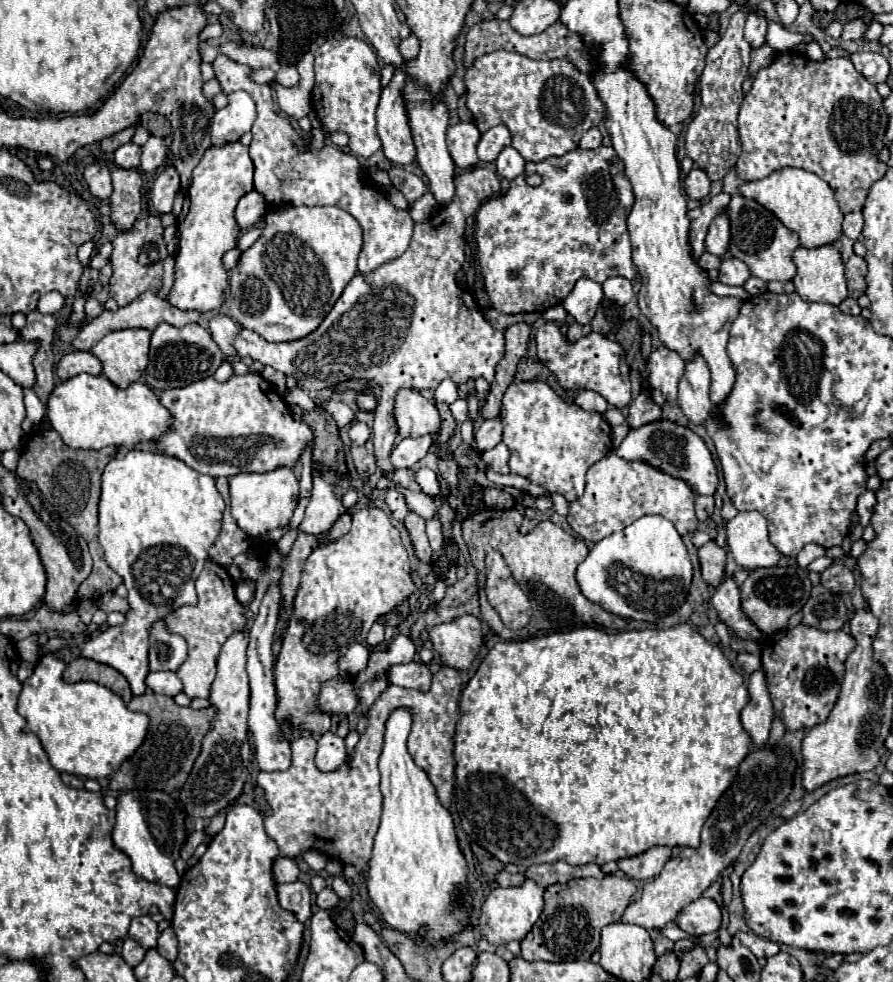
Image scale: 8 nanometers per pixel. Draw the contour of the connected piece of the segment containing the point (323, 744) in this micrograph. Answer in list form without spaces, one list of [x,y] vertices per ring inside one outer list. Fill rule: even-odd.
[[[324,733],[318,739],[318,753],[316,753],[316,767],[324,773],[336,771],[346,759],[344,739],[336,733]]]

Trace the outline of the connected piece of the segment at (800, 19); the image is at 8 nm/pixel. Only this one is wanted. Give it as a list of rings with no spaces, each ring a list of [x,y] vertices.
[[[806,1],[801,5],[799,11],[800,13],[798,13],[796,21],[790,25],[790,29],[792,29],[792,31],[796,31],[796,33],[808,33],[808,35],[812,35],[818,43],[822,43],[822,41],[824,41],[824,31],[822,31],[822,29],[818,29],[818,27],[812,23],[814,9],[812,9],[810,1]]]

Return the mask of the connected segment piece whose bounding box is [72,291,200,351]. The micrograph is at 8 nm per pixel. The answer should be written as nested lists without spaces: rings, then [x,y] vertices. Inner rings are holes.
[[[146,291],[142,293],[136,301],[128,303],[126,307],[120,307],[118,311],[108,311],[104,309],[98,317],[90,319],[82,329],[80,333],[76,335],[76,339],[72,341],[72,347],[74,351],[90,351],[94,343],[98,343],[106,333],[112,333],[112,331],[118,331],[118,329],[136,329],[136,327],[142,327],[142,329],[148,329],[148,331],[154,331],[162,321],[174,325],[174,327],[184,327],[188,323],[196,323],[200,319],[200,313],[198,311],[182,311],[174,305],[168,303],[168,299],[160,299],[156,293],[152,291]]]

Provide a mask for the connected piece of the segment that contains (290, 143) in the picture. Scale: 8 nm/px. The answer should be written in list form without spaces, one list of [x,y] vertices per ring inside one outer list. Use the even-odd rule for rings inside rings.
[[[222,53],[214,59],[212,67],[224,93],[244,89],[256,101],[258,117],[252,125],[252,143],[248,151],[250,159],[254,161],[254,191],[258,191],[264,197],[268,207],[336,205],[352,213],[364,229],[364,247],[358,257],[360,275],[372,273],[376,267],[400,257],[406,251],[414,227],[410,213],[396,209],[382,189],[370,185],[364,167],[360,165],[356,155],[346,153],[344,149],[332,143],[326,143],[318,151],[300,151],[298,145],[306,145],[306,135],[300,129],[294,129],[288,119],[278,117],[274,113],[272,87],[254,83],[250,79],[254,71],[252,67],[236,63]]]

